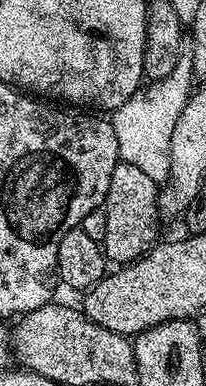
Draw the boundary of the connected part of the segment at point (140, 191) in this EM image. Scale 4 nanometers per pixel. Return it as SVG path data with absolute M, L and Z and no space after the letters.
M119 163L115 171L111 171L111 183L107 187L103 208L107 215L107 235L103 248L110 262L135 261L158 240L156 221L159 218L159 185L151 179L151 175L139 171L139 167Z

